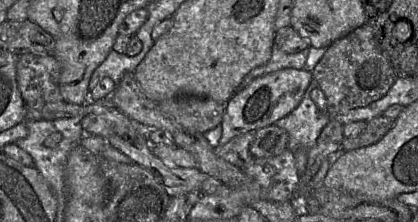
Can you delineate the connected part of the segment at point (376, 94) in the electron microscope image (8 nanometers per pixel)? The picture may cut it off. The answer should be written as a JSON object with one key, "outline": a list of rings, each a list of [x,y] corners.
{"outline":[[[368,23],[328,46],[312,74],[325,94],[329,123],[321,132],[315,146],[308,151],[307,167],[300,176],[296,192],[303,196],[306,195],[307,186],[319,171],[322,162],[329,155],[335,155],[341,151],[344,125],[340,117],[353,109],[366,107],[381,99],[398,78],[398,74],[378,44],[372,26]]]}

